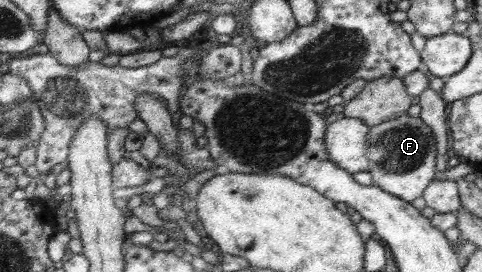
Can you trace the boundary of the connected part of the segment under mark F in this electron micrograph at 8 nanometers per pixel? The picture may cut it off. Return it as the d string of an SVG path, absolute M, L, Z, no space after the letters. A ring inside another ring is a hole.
M399 114L377 125L363 123L362 119L343 117L327 126L326 149L331 159L351 174L369 171L376 187L408 203L421 197L435 175L438 148L434 131L419 116Z

